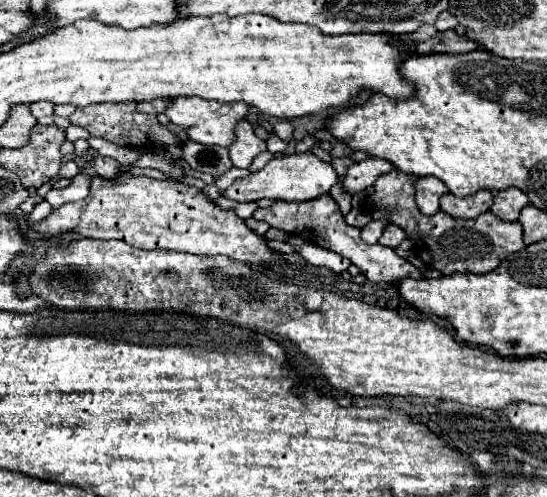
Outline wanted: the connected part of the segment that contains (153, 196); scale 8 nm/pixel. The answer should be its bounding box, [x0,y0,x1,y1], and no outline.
[33,174,283,264]

